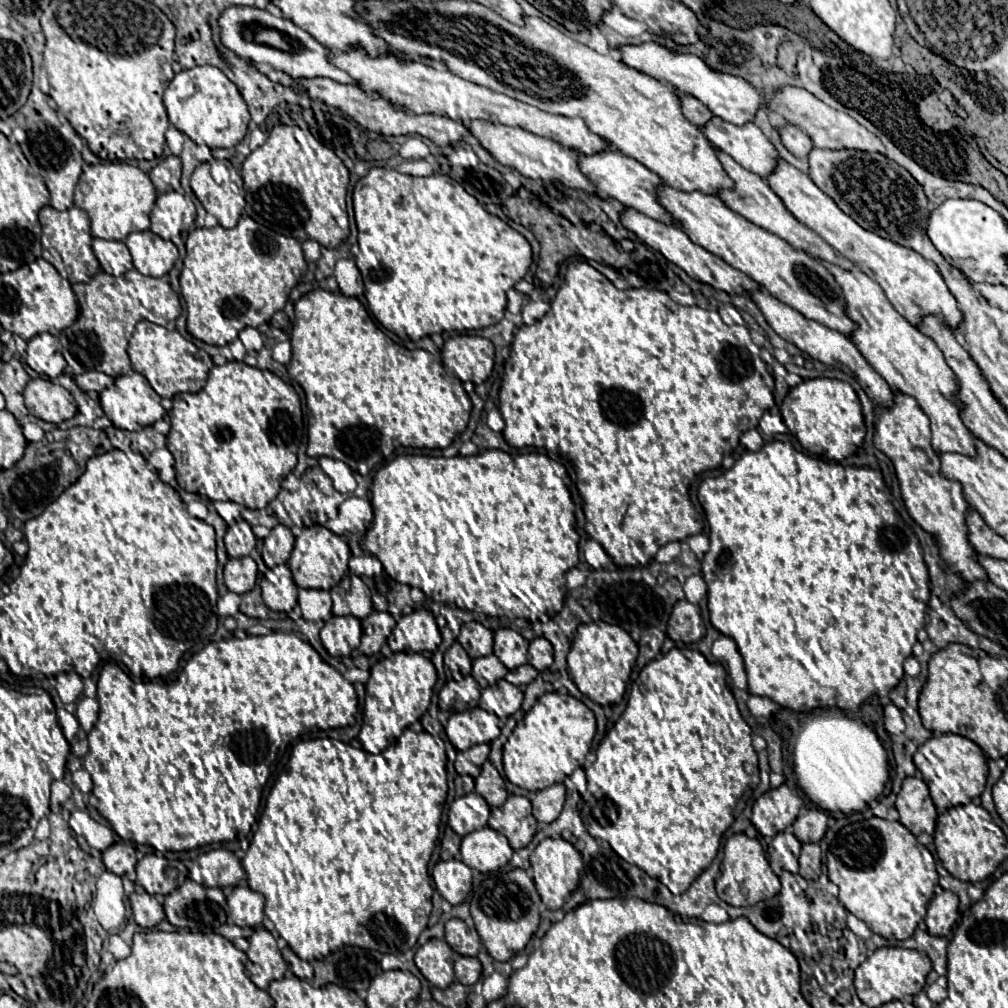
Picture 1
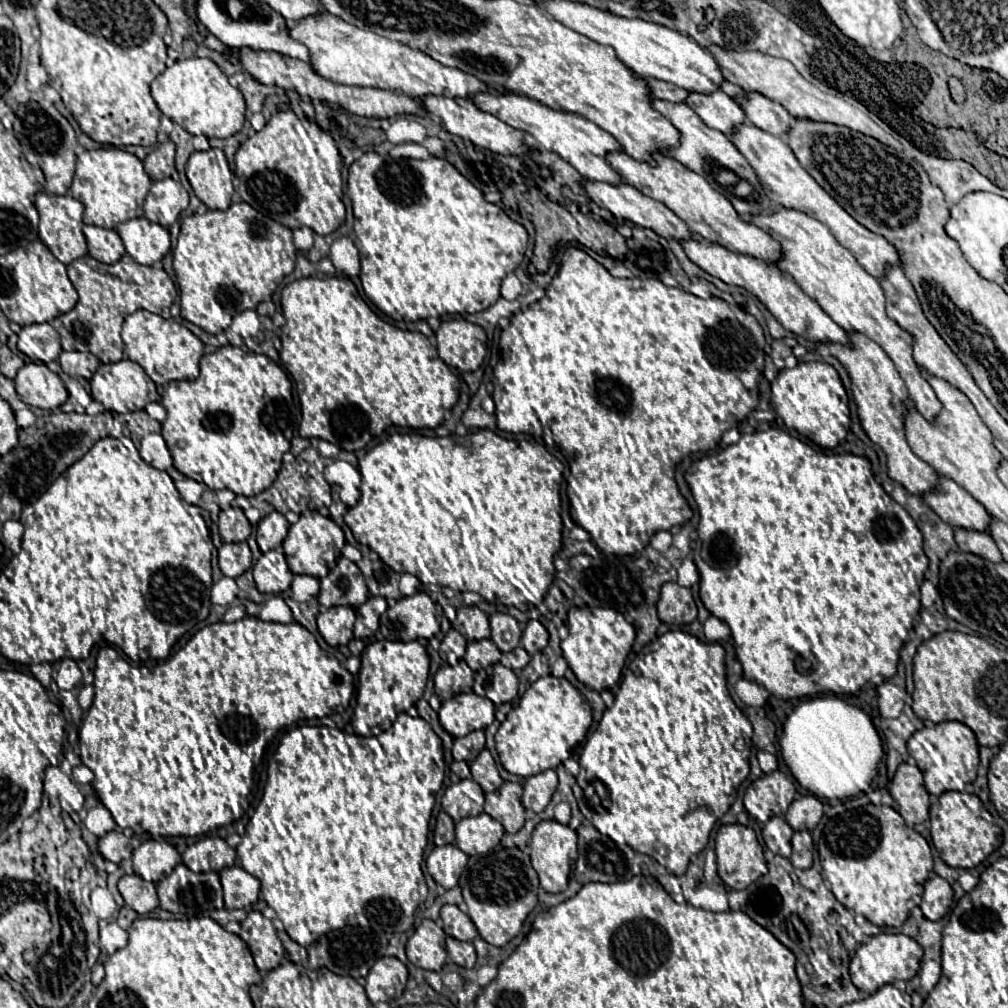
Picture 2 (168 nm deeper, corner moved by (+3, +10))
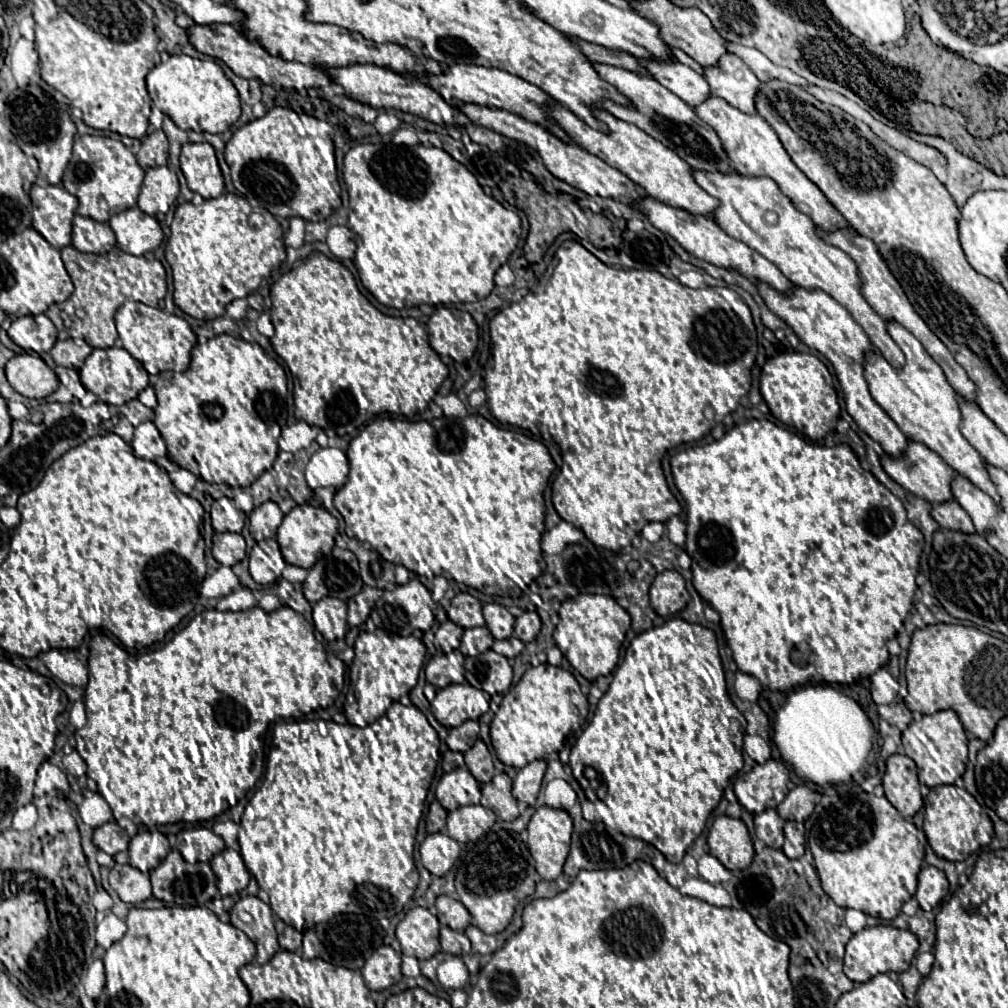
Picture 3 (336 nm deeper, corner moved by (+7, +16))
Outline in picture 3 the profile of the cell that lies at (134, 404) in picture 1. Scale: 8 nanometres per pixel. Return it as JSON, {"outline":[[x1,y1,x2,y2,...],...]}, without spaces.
{"outline":[[123,348,93,350,93,354,85,360,83,368,79,370,79,376,81,376,81,384,89,392,97,394,105,404,115,404,115,406,123,406,125,402,137,398,139,392,143,392,149,386,149,374,147,374,147,370,141,366,141,362,137,362]]}

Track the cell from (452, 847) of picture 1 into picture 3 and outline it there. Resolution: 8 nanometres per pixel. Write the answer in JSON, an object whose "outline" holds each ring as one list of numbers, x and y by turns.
{"outline":[[433,802,429,806,429,814,427,814,427,832,429,834,443,832,445,830,445,820,447,820,447,810,439,802]]}

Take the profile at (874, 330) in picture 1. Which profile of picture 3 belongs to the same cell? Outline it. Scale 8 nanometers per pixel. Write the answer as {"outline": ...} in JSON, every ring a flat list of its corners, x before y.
{"outline":[[695,172,697,184,719,200,719,208,715,210,713,218,725,232,741,242,745,242,749,248,759,252,763,258,773,262,795,286,805,290,823,290,831,298,835,298,843,308,849,310,849,314,855,318,855,322,865,330,873,346,893,364,893,368,903,368,905,356,901,348,893,342,893,338,887,332,887,324,883,318,873,312,873,308,867,304,865,296,861,296,861,276,857,276,857,264,839,250,837,246,827,244,819,234,811,220,811,216,805,216,769,178,747,178,741,174,723,176,719,172,707,174,707,172]]}

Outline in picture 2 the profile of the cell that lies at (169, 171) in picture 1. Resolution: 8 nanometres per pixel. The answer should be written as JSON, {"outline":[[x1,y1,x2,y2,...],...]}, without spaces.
{"outline":[[171,140,157,144,153,150,149,150,147,158,143,160,145,172,151,176,151,180,161,180,161,178,173,178,179,180,175,169,175,144]]}

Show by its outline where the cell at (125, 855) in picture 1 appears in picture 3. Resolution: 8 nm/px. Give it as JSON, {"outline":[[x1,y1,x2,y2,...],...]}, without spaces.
{"outline":[[107,822,93,832,93,844,99,846,109,856,115,856,117,852,127,850,129,836,119,828,117,822]]}

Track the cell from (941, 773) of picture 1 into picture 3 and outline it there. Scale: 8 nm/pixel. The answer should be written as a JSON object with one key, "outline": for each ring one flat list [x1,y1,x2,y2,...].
{"outline":[[941,710,937,714,911,722,903,730,901,741,905,754,915,760,919,768,921,784,935,788,941,784,955,784,955,780,963,776,967,766,967,736,959,716,953,710]]}

